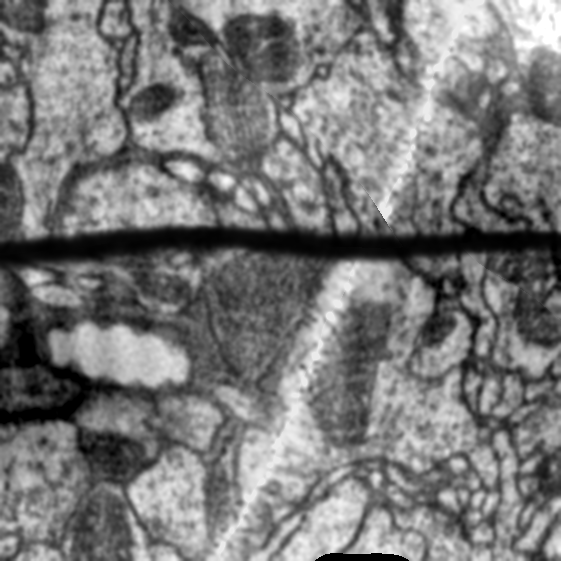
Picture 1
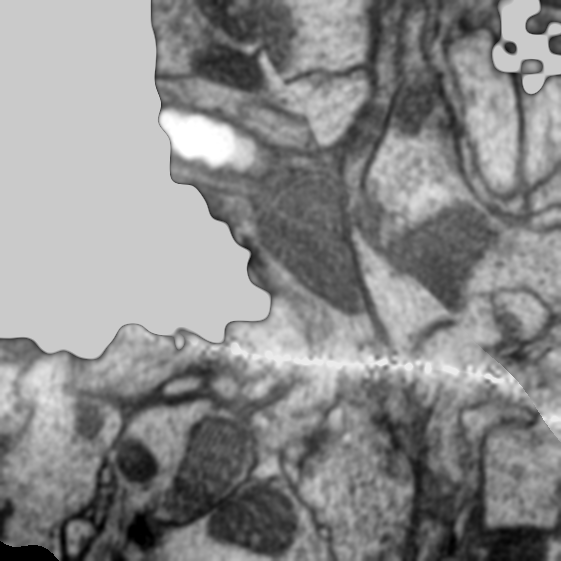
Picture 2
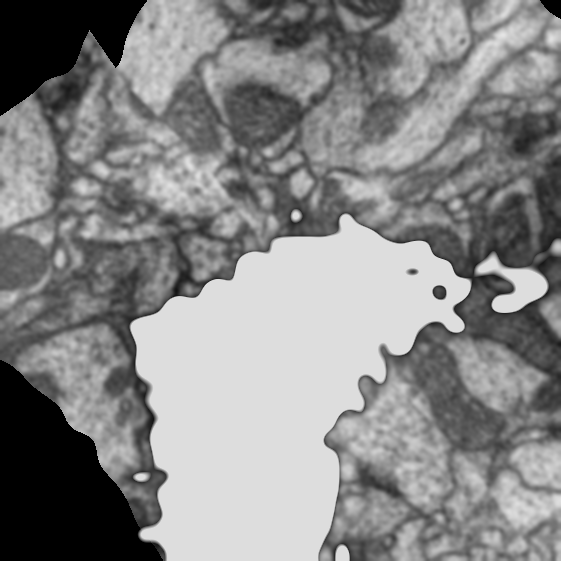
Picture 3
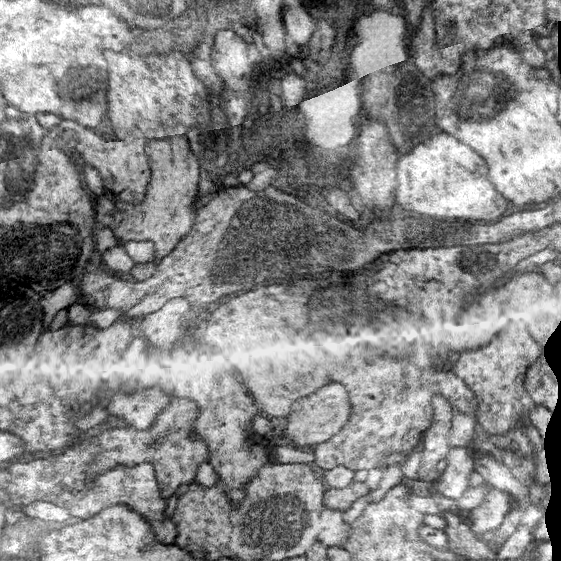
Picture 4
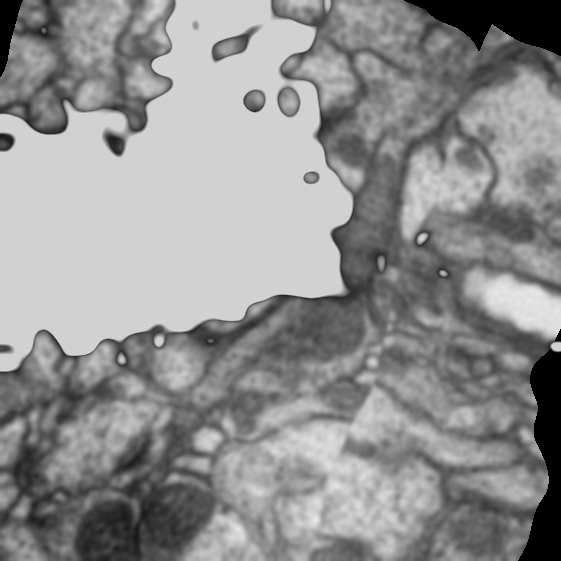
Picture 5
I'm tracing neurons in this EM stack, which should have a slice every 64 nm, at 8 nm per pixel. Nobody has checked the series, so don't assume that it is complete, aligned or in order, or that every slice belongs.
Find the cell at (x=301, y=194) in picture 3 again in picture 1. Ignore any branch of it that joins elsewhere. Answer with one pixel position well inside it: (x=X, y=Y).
(x=262, y=195)

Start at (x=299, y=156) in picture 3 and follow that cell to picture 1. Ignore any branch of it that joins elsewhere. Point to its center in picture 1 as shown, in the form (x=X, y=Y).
(x=223, y=182)

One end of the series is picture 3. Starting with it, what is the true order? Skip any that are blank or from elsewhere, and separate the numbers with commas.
3, 5, 4, 2, 1

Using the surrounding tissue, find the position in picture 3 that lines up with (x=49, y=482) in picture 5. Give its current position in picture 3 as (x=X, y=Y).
(x=133, y=176)

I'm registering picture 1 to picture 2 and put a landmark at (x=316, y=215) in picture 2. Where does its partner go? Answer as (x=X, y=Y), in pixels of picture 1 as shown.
(x=256, y=337)

